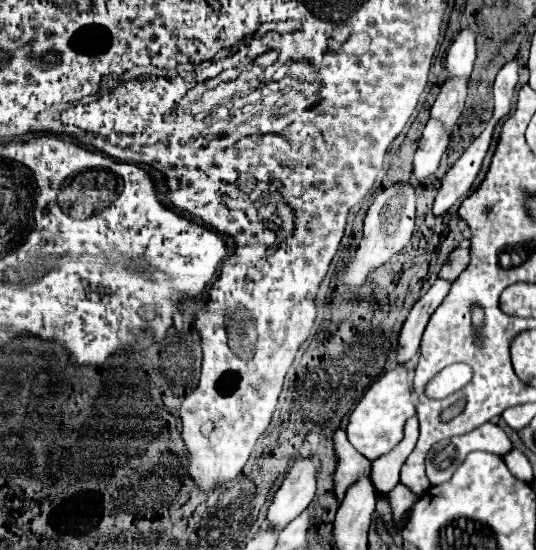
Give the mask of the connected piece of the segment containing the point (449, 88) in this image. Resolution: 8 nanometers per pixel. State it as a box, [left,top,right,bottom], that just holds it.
[430,78,468,132]

